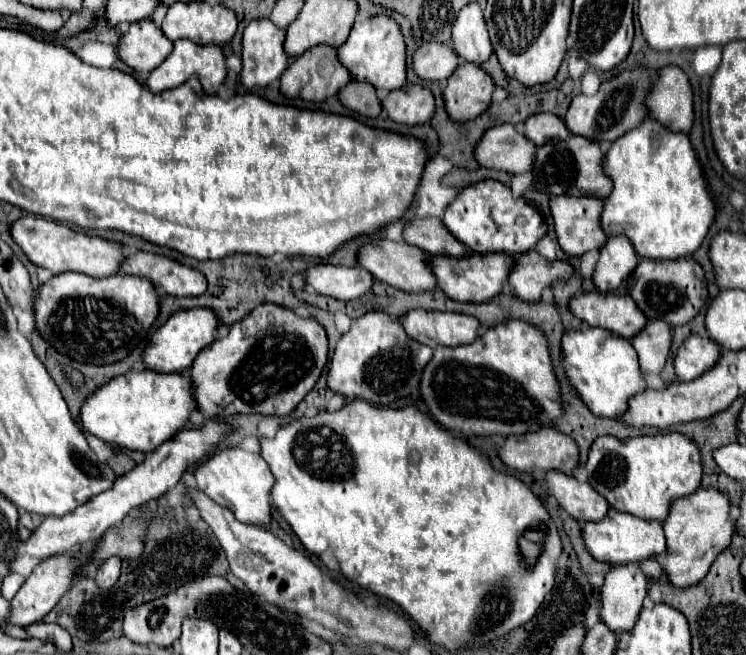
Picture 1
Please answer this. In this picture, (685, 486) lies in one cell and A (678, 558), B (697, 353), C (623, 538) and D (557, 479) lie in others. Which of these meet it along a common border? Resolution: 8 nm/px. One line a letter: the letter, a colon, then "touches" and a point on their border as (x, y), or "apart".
A: touches (676, 498)
B: apart
C: touches (635, 516)
D: touches (599, 494)

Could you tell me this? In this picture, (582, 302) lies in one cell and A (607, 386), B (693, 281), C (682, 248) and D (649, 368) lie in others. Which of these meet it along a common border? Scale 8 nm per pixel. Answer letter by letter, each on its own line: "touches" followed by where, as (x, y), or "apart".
A: touches (607, 330)
B: touches (637, 306)
C: apart
D: touches (638, 331)

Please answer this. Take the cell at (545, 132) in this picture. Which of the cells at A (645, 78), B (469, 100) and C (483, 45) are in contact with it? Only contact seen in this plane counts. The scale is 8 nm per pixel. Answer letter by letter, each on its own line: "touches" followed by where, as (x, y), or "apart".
A: touches (564, 127)
B: apart
C: apart

